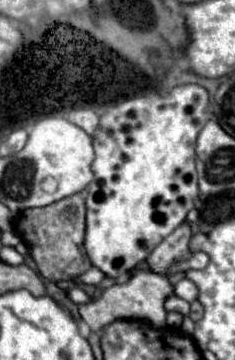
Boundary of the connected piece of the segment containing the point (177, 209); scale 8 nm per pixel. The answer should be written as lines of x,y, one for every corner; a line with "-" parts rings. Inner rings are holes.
182,85
182,87
174,87
172,93
168,95
144,95
138,99
126,99
114,107
110,107
102,117
100,123
92,135
94,141
94,163
92,163
92,173
94,173
94,181
90,183
88,189
88,197
86,197
86,237
84,237
84,249
86,255
92,263
92,267
100,269
108,279
116,279
124,273
130,273
132,269
140,267
148,255
150,255
150,247
146,241
162,241
166,239
182,221
186,221
188,211
194,207
194,199
198,197
198,173
196,173
196,153
194,153
194,143
198,137
198,131
206,125
208,115
206,115
206,107
208,107
208,91
200,85

